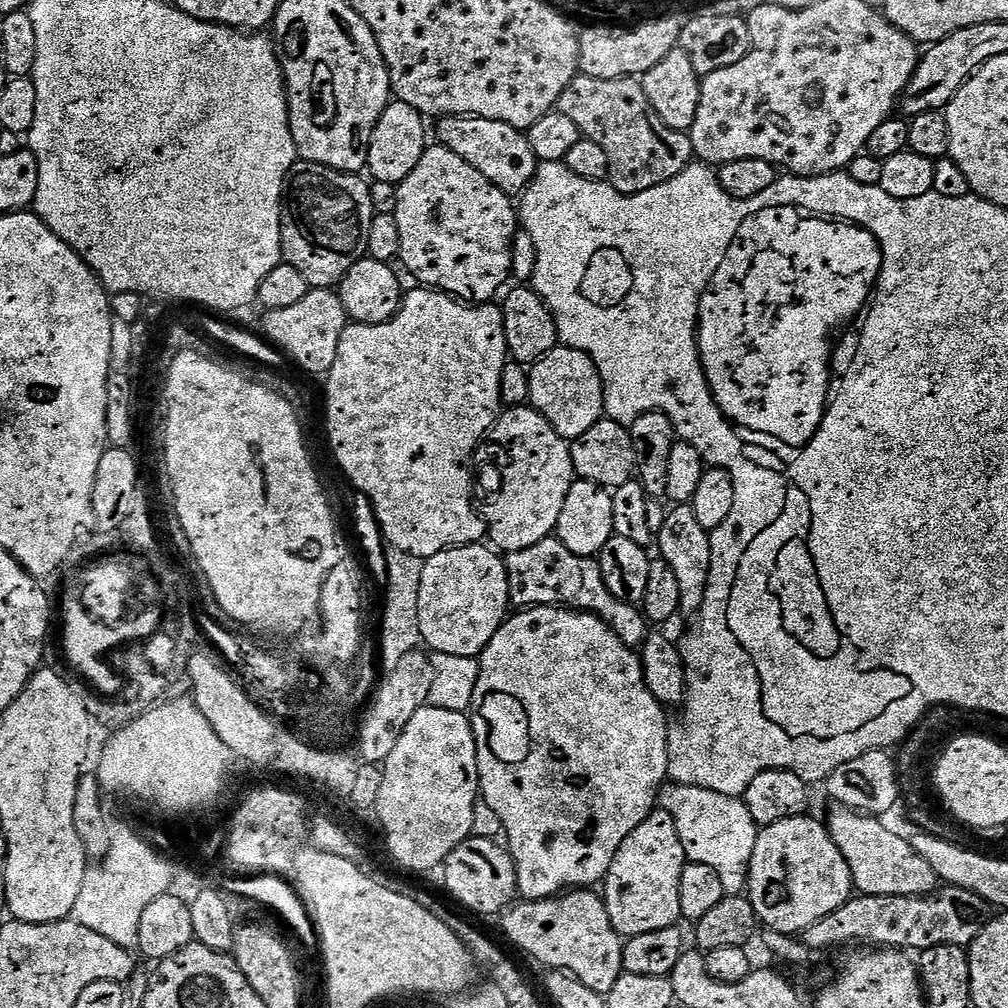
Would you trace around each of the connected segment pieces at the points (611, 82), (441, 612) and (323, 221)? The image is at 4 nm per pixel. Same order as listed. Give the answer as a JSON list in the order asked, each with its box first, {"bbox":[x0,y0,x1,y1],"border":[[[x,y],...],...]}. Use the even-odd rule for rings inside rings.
[{"bbox":[555,74,693,196],"border":[[[578,74],[570,86],[562,90],[555,111],[574,121],[583,139],[598,142],[598,146],[606,150],[606,158],[610,158],[608,180],[613,188],[627,196],[662,186],[693,163],[691,135],[666,126],[666,122],[654,114],[654,106],[650,106],[650,98],[646,98],[639,79],[631,76],[590,78]]]},{"bbox":[418,543,510,657],"border":[[[483,543],[463,544],[461,548],[447,548],[444,552],[424,560],[418,621],[423,643],[433,653],[479,657],[490,642],[490,638],[498,634],[498,630],[510,615],[510,582],[504,565],[505,557],[491,547],[488,547],[489,549],[484,547]]]},{"bbox":[280,162,374,289],"border":[[[297,162],[288,171],[288,179],[284,181],[286,203],[280,214],[280,251],[283,263],[300,271],[306,277],[309,289],[335,289],[350,266],[368,256],[370,222],[374,213],[370,202],[370,184],[364,178],[355,172],[339,172],[321,164],[307,162]]]}]

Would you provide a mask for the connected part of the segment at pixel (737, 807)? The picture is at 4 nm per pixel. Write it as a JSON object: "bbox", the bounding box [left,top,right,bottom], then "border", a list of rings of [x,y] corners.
{"bbox":[658,783,759,896],"border":[[[667,783],[661,788],[658,801],[661,811],[670,814],[682,840],[684,857],[689,863],[709,866],[721,878],[723,892],[726,896],[741,895],[747,889],[749,860],[754,854],[759,825],[750,815],[749,808],[741,797],[715,793],[704,787],[686,786],[685,784]]]}

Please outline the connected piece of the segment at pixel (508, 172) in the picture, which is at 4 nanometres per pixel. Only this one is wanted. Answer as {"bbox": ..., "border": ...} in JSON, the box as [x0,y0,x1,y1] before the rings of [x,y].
{"bbox":[434,116,538,198],"border":[[[446,116],[439,121],[440,124],[434,128],[434,136],[438,139],[439,147],[448,148],[454,154],[458,154],[458,158],[462,158],[470,166],[474,166],[474,170],[478,170],[478,174],[482,174],[494,186],[498,186],[498,190],[502,190],[504,195],[513,198],[519,197],[528,188],[528,184],[534,178],[538,167],[538,161],[534,150],[530,150],[530,142],[527,135],[521,129],[510,126],[506,122],[494,122],[486,118],[478,118],[477,116]]]}

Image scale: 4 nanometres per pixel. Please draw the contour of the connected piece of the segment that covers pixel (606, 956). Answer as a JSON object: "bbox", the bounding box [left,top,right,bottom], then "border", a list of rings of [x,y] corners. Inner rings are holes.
{"bbox":[502,890,625,994],"border":[[[592,890],[581,891],[580,900],[575,900],[572,897],[575,895],[568,894],[563,898],[536,898],[531,902],[520,902],[524,904],[517,903],[509,907],[503,913],[502,919],[504,932],[514,947],[521,948],[526,955],[533,956],[540,964],[545,964],[545,969],[559,970],[570,976],[576,976],[586,986],[590,986],[590,990],[607,994],[610,990],[614,990],[614,982],[618,982],[618,978],[625,973],[622,962],[624,940],[614,930],[603,899],[594,893]]]}

